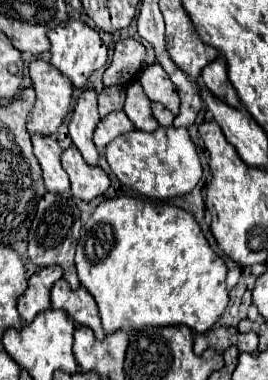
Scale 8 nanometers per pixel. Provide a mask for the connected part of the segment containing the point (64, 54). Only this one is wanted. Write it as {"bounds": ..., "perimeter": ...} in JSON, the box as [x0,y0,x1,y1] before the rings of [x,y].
{"bounds":[48,18,108,90],"perimeter":[[[70,18],[68,26],[56,26],[54,30],[50,30],[48,34],[50,38],[50,64],[56,66],[72,84],[74,88],[82,90],[88,82],[88,78],[106,64],[108,60],[108,50],[106,44],[102,42],[102,38],[98,36],[98,32],[94,28],[90,28],[86,22],[78,20],[78,18]]]}

